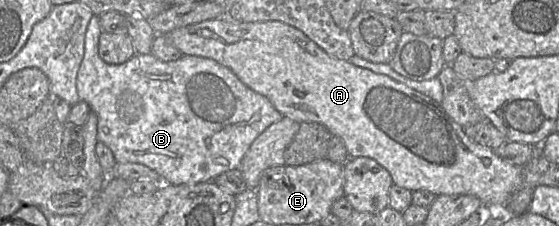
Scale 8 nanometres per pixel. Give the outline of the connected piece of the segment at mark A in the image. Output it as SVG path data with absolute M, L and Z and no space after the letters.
M224 16L224 17L220 17L220 18L205 20L203 22L196 23L196 24L187 25L187 26L184 26L184 27L180 27L180 28L174 29L171 32L168 32L168 33L165 33L165 34L157 34L157 35L166 35L168 37L168 39L171 41L171 43L177 49L179 49L182 52L183 55L192 55L192 56L199 56L199 57L209 58L209 59L212 59L212 60L218 62L219 64L221 64L221 65L229 68L238 77L238 79L243 84L245 84L247 87L249 87L253 91L255 91L255 92L263 95L264 97L266 97L273 104L273 106L283 115L283 117L290 118L290 119L292 119L292 120L294 120L294 121L296 121L298 123L302 123L302 122L317 122L317 123L325 126L332 133L333 136L340 137L343 140L350 158L369 157L369 158L374 159L375 161L377 161L382 167L384 167L390 173L390 175L392 177L392 180L393 180L393 183L395 185L398 185L400 187L408 189L411 192L412 191L416 191L416 190L427 190L427 191L432 192L435 195L440 195L440 194L448 194L448 195L469 194L469 195L474 195L474 196L478 197L481 200L482 205L488 205L488 204L500 204L500 205L504 205L508 201L508 199L511 197L511 195L522 185L522 183L524 181L522 166L514 165L514 164L512 164L512 163L510 163L510 162L502 159L501 157L499 157L495 153L495 151L493 150L493 148L488 147L486 145L482 145L480 143L477 143L477 142L471 140L465 134L464 127L462 127L461 125L459 125L458 123L456 123L444 111L444 109L442 108L442 106L440 105L440 103L436 102L431 97L429 97L429 96L427 96L427 95L425 95L425 94L423 94L423 93L421 93L419 91L416 91L416 90L408 87L408 86L406 86L405 84L399 83L398 81L393 80L392 78L390 78L387 75L374 73L373 71L371 71L369 69L358 67L358 66L350 63L349 61L340 60L338 58L335 58L335 57L327 54L314 41L312 41L310 38L308 38L302 31L298 30L297 28L295 28L293 26L285 24L283 22L280 22L280 21L267 21L267 22L249 22L249 23L243 23L243 22L237 22L235 20L232 20L229 17Z

